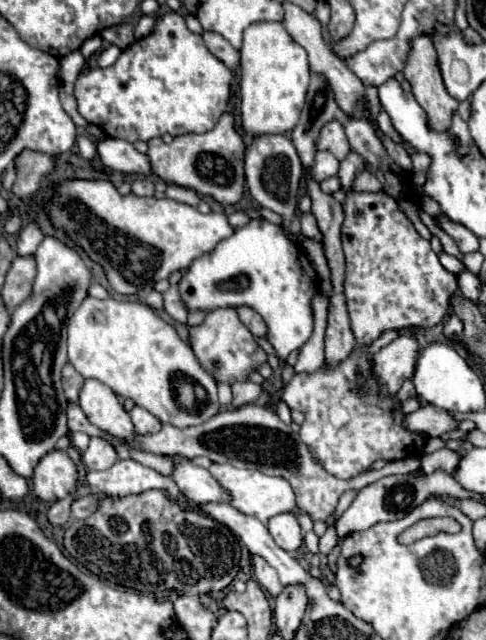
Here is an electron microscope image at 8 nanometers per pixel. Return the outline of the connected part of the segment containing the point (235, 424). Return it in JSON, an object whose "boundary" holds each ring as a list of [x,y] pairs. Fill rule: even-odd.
{"boundary":[[[73,401],[67,403],[67,425],[69,431],[83,431],[89,437],[101,437],[107,439],[111,445],[127,445],[129,449],[137,449],[137,451],[147,451],[147,453],[157,453],[157,455],[185,455],[185,457],[199,457],[205,455],[209,457],[213,463],[229,463],[237,469],[257,469],[265,475],[277,475],[289,481],[289,485],[295,491],[297,497],[297,507],[307,513],[313,521],[327,521],[327,517],[333,513],[339,497],[353,489],[359,491],[365,485],[385,477],[385,475],[395,475],[395,473],[411,473],[411,471],[419,471],[421,469],[421,459],[419,457],[405,457],[405,459],[397,459],[397,461],[389,461],[383,469],[379,471],[367,471],[361,473],[353,479],[341,481],[333,475],[329,475],[323,465],[315,459],[315,455],[311,453],[309,447],[305,447],[305,443],[301,443],[299,433],[295,433],[289,425],[285,425],[275,411],[269,411],[267,407],[261,405],[245,405],[239,409],[225,409],[219,411],[217,415],[213,415],[211,419],[207,419],[201,425],[195,427],[173,427],[173,425],[163,425],[163,429],[155,435],[133,435],[133,439],[117,439],[105,431],[101,431],[99,427],[95,427],[93,423],[89,423],[89,419],[85,417],[85,413],[81,411],[81,407]]]}

